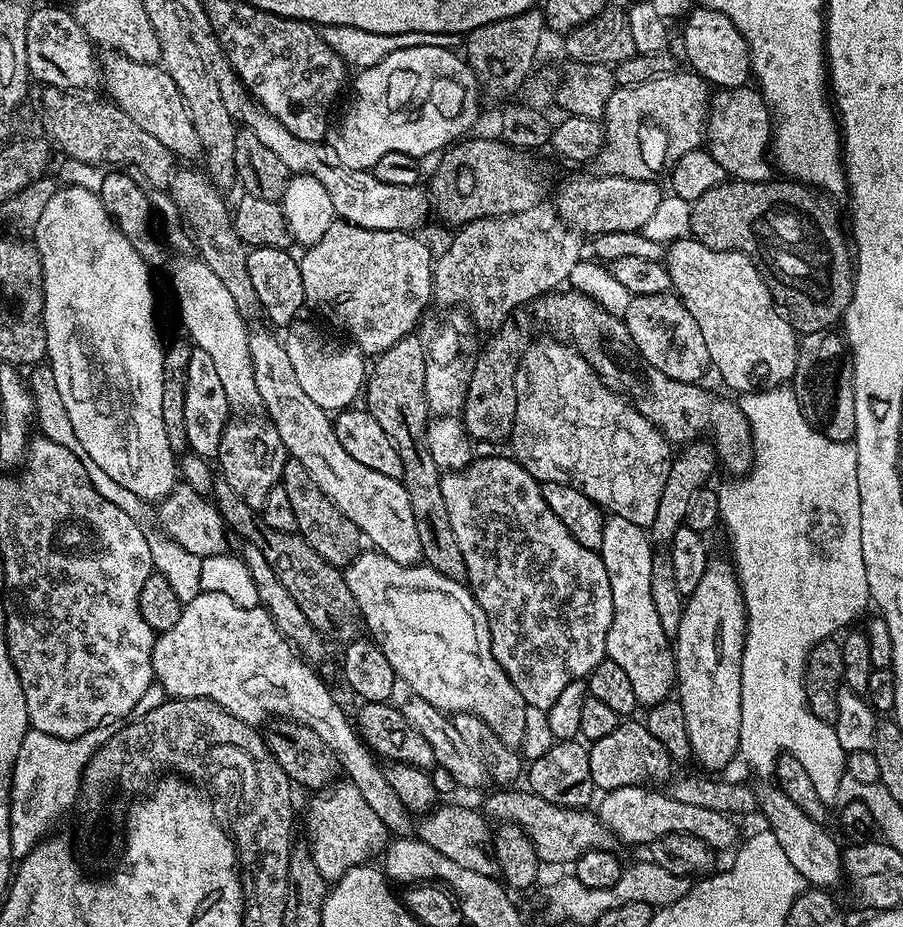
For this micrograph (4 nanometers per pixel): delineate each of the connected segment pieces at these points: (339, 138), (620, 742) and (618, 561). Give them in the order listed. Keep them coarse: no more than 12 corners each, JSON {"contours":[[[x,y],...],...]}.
{"contours":[[[410,46],[363,69],[335,159],[435,157],[476,124],[459,51]],[[625,719],[591,741],[597,789],[651,785],[672,755],[647,723]],[[621,516],[599,548],[614,602],[607,659],[637,705],[669,699],[674,644],[650,594],[654,545]]]}

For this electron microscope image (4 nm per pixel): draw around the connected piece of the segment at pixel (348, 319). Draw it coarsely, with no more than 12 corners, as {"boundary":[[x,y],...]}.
{"boundary":[[335,219],[299,257],[304,303],[365,357],[413,335],[434,252]]}

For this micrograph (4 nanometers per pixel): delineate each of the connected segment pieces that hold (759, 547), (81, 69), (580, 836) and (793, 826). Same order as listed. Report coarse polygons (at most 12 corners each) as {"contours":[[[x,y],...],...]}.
{"contours":[[[791,387],[741,395],[720,492],[744,595],[739,755],[836,804],[818,642],[869,607],[858,458]],[[64,8],[28,13],[28,75],[41,85],[99,85],[92,39]],[[496,791],[485,817],[517,824],[545,865],[613,847],[595,811]],[[775,783],[759,815],[809,885],[842,880],[842,848]]]}

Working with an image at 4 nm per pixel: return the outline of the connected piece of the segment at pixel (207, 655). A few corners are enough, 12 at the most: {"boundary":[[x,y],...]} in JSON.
{"boundary":[[203,590],[155,683],[253,726],[310,726],[393,837],[413,813],[263,607]]}

